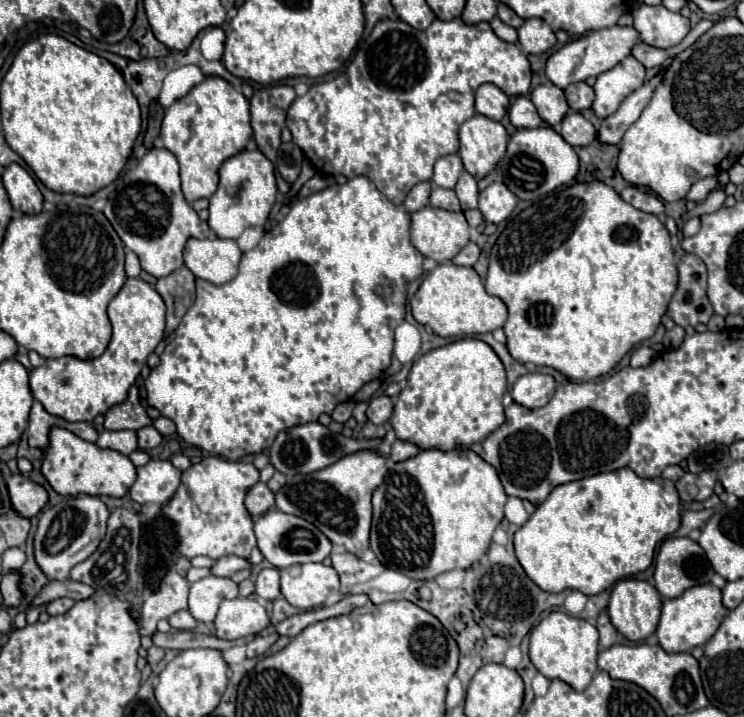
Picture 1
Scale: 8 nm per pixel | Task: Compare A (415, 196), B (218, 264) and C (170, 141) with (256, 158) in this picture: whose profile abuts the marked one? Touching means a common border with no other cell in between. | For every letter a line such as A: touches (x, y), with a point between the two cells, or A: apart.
A: apart
B: touches (224, 237)
C: touches (219, 169)

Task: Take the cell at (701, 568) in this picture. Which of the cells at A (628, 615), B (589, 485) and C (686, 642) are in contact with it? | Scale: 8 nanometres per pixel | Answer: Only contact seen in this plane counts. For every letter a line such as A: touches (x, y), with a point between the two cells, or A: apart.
A: touches (657, 590)
B: touches (658, 546)
C: touches (685, 590)

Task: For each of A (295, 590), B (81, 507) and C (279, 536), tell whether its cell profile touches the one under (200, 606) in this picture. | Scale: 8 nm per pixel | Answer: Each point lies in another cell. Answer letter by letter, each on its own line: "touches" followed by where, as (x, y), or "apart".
A: apart
B: apart
C: apart

